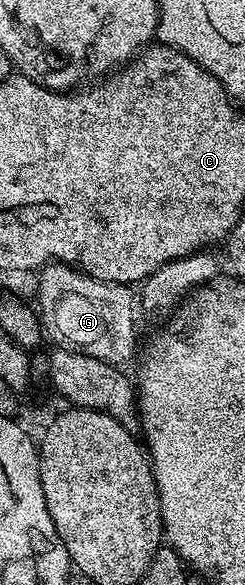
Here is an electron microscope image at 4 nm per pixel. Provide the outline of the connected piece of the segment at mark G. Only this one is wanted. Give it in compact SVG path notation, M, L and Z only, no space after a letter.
M53 262L51 264L45 264L43 268L39 269L38 276L40 276L40 281L36 284L36 300L40 303L40 308L38 307L38 319L40 321L40 326L45 337L48 336L53 341L51 342L57 348L66 348L69 352L80 352L84 356L89 356L90 358L98 358L102 362L107 364L115 364L117 366L124 366L124 363L133 356L137 351L136 348L136 308L138 312L138 304L132 301L133 289L127 284L115 284L114 282L106 282L105 280L96 280L93 276L86 275L85 272L80 271L79 268L73 268L71 264L66 264L63 262Z

